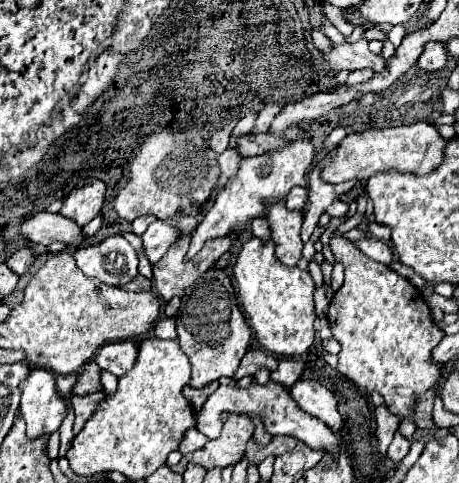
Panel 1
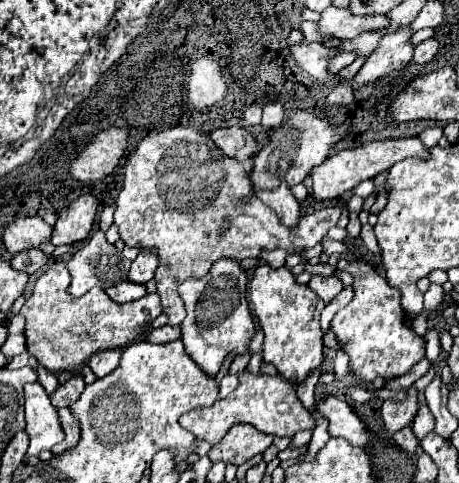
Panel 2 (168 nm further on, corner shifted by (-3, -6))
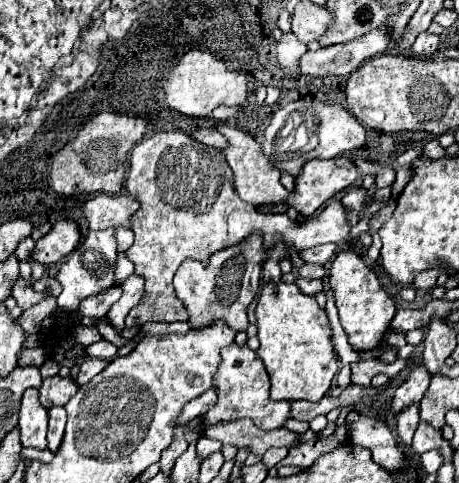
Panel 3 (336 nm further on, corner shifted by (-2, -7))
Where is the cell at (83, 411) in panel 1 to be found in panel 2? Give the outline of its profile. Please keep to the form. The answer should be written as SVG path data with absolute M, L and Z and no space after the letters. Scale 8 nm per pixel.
M64 407L64 409L58 409L58 417L60 417L60 423L62 423L62 429L64 429L64 441L56 444L52 449L53 455L60 455L68 449L72 449L80 439L80 427L78 421L70 415L70 411Z

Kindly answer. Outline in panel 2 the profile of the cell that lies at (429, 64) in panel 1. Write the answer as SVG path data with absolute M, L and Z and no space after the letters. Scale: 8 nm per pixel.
M426 39L426 41L422 41L422 43L416 47L416 51L414 51L414 61L416 61L418 65L430 63L432 57L436 55L436 51L438 51L438 41L436 41L436 39Z

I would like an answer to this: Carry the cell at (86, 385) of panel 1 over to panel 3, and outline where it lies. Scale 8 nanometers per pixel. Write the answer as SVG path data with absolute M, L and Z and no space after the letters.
M53 376L43 380L43 386L39 388L39 400L49 410L53 406L65 406L77 392L77 384L73 378L61 378Z

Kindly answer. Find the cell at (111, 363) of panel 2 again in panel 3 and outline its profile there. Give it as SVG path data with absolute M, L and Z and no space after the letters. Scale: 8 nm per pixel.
M89 356L89 358L85 358L81 364L79 364L79 376L75 378L75 382L81 386L81 384L85 384L85 382L89 382L93 376L97 376L103 368L107 368L107 360L101 360L101 358L93 358L93 356Z

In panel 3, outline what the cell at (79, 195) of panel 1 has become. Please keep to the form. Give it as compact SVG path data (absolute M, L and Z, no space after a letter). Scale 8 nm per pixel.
M71 218L59 220L51 228L51 232L41 236L41 240L35 244L31 258L45 266L55 264L55 262L63 260L65 256L69 256L73 252L73 248L77 248L79 238L81 238L81 230L75 220L71 220Z

